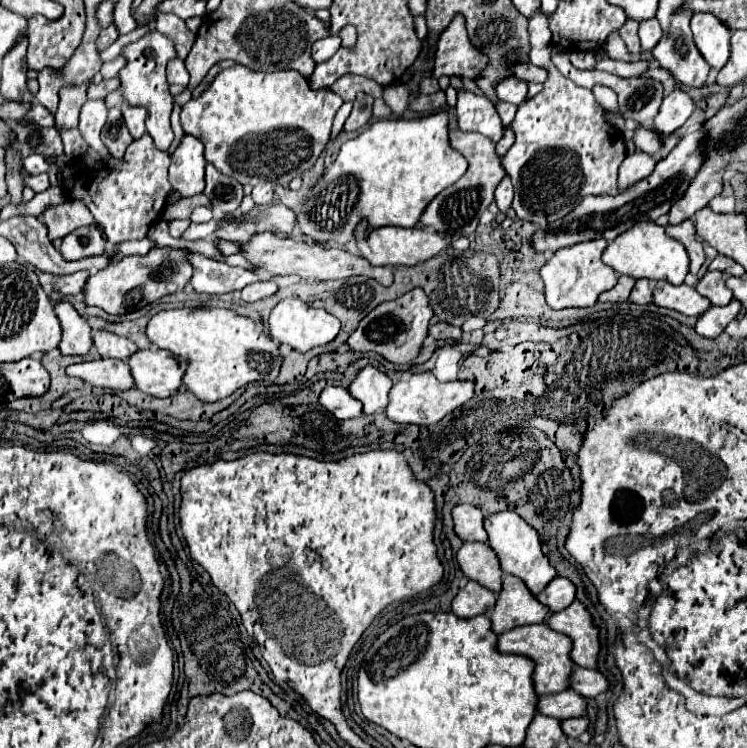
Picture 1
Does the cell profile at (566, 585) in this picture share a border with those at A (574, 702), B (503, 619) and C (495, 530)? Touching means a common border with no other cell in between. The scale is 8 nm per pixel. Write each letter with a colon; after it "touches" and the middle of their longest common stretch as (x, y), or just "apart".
A: apart
B: touches (543, 603)
C: touches (547, 585)

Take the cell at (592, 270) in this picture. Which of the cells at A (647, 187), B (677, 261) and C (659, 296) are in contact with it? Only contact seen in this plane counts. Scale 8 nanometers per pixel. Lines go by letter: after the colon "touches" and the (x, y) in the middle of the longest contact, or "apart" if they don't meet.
A: touches (579, 242)
B: touches (605, 263)
C: apart

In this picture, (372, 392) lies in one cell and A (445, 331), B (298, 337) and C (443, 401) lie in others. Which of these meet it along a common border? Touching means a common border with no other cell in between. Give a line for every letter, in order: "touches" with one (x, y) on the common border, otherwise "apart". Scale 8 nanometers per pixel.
A: apart
B: apart
C: touches (388, 394)

